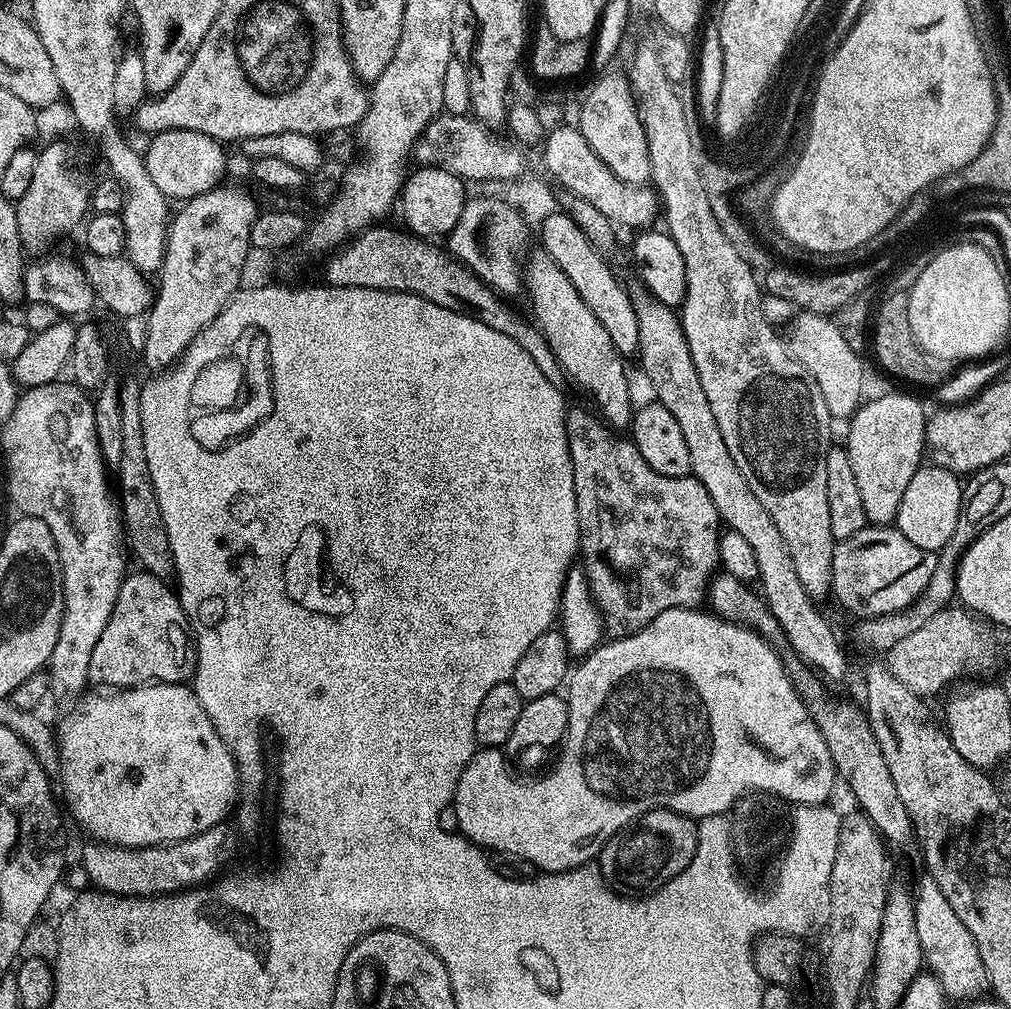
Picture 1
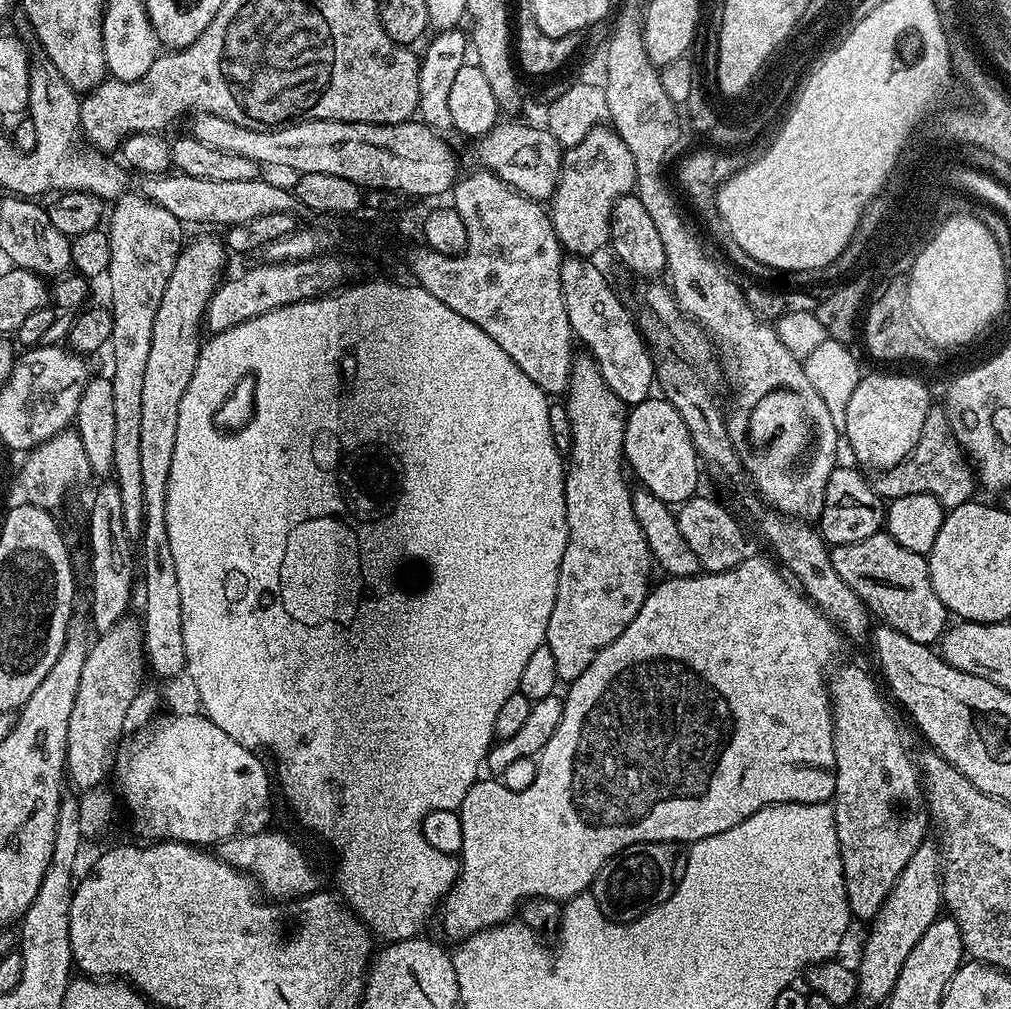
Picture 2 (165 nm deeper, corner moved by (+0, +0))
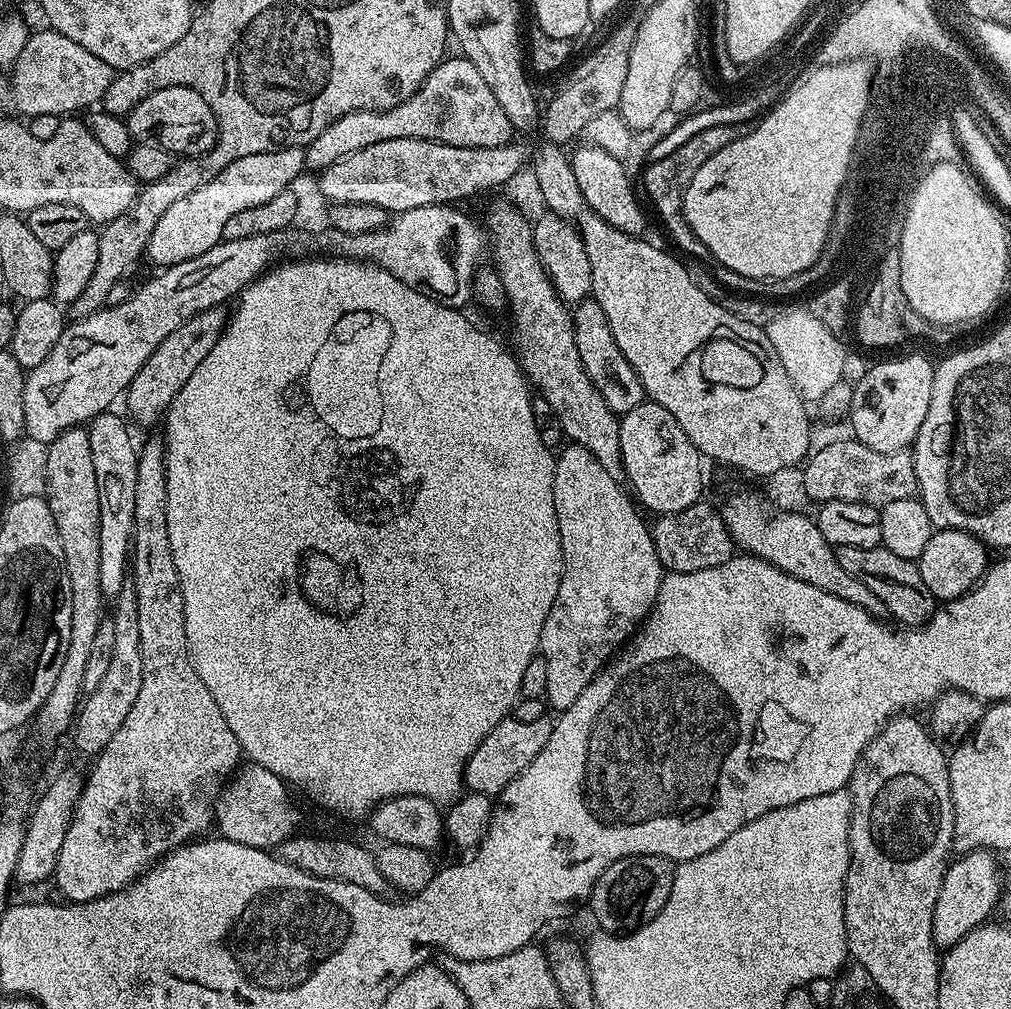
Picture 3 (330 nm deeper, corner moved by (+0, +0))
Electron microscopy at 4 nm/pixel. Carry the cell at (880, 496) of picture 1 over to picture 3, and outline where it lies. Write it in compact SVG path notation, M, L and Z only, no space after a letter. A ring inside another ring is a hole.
M900 356L897 360L884 360L876 364L860 381L855 381L852 389L851 435L862 441L870 450L879 452L903 452L916 443L916 435L926 422L926 410L930 410L930 390L932 389L933 361L924 356Z

